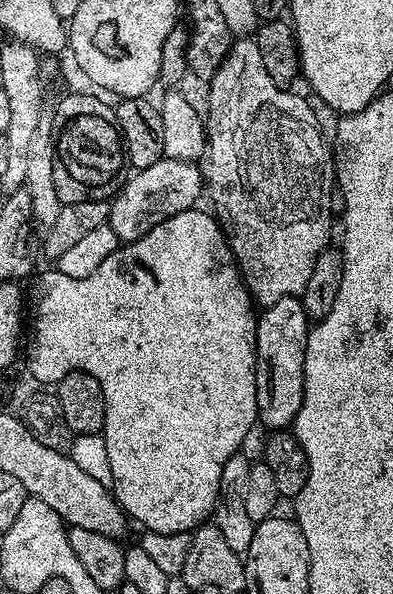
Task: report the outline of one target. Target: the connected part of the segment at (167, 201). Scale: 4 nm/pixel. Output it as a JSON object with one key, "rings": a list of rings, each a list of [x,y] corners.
{"rings":[[[161,158],[153,165],[140,167],[134,172],[135,176],[118,188],[117,194],[110,200],[111,217],[109,226],[113,233],[123,243],[131,243],[135,239],[145,237],[149,229],[161,225],[169,217],[173,217],[182,211],[192,210],[199,199],[199,194],[205,191],[205,175],[198,171],[195,163],[184,159]]]}

